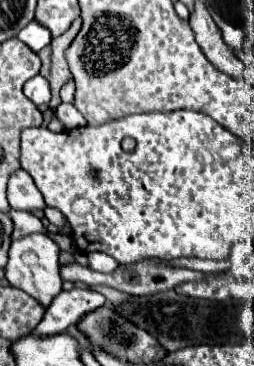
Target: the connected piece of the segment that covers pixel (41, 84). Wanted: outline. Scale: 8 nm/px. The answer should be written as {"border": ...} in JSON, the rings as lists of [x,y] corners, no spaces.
{"border":[[[36,75],[30,81],[24,83],[24,95],[34,101],[36,105],[48,105],[50,103],[50,83],[46,77]]]}

